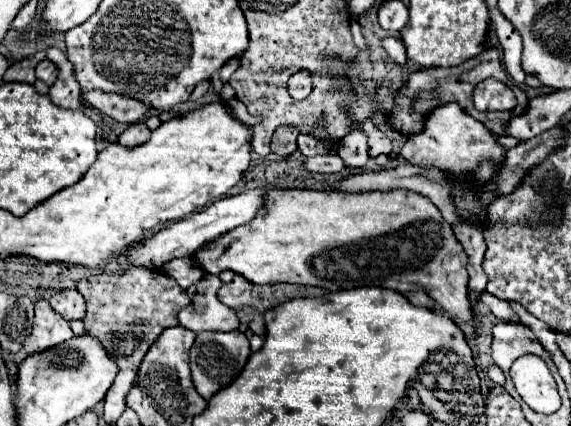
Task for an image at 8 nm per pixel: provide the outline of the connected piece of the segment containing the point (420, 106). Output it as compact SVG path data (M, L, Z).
M489 47L485 49L481 55L477 55L475 59L469 59L457 67L431 67L431 69L423 69L423 71L417 71L413 75L409 75L405 87L401 87L399 91L391 91L391 89L385 89L385 87L377 87L375 95L377 95L377 101L379 101L379 109L383 113L387 113L387 121L401 133L409 135L409 133L417 133L421 131L421 125L425 121L425 113L427 109L431 107L437 107L441 103L457 103L461 105L471 117L479 119L489 131L493 131L493 135L505 135L503 131L503 125L507 123L507 119L499 119L499 113L481 113L473 107L473 87L477 81L483 81L487 77L497 77L499 81L507 83L509 87L515 87L515 81L509 77L509 73L505 73L505 69L501 67L501 61L499 61L499 51L495 47Z

